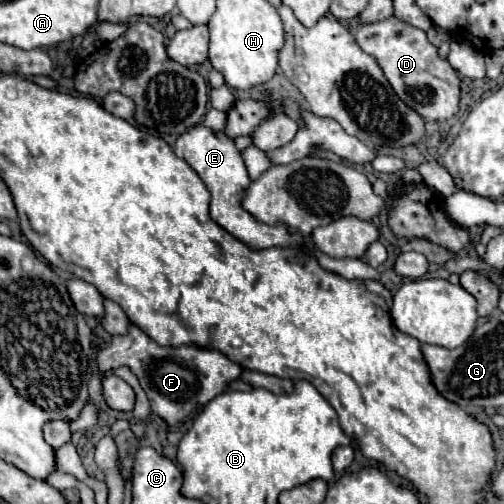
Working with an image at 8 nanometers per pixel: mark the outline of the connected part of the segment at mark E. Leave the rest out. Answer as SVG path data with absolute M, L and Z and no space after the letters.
M197 125L183 133L175 143L175 155L185 159L201 177L205 187L211 193L211 219L219 223L225 231L229 231L239 241L247 243L251 249L267 249L267 247L299 247L303 243L303 235L289 233L283 225L265 225L253 219L249 215L241 201L245 197L245 189L251 185L251 179L247 175L247 167L243 163L243 157L239 149L235 147L233 139L225 137L221 131L213 131L205 125Z

